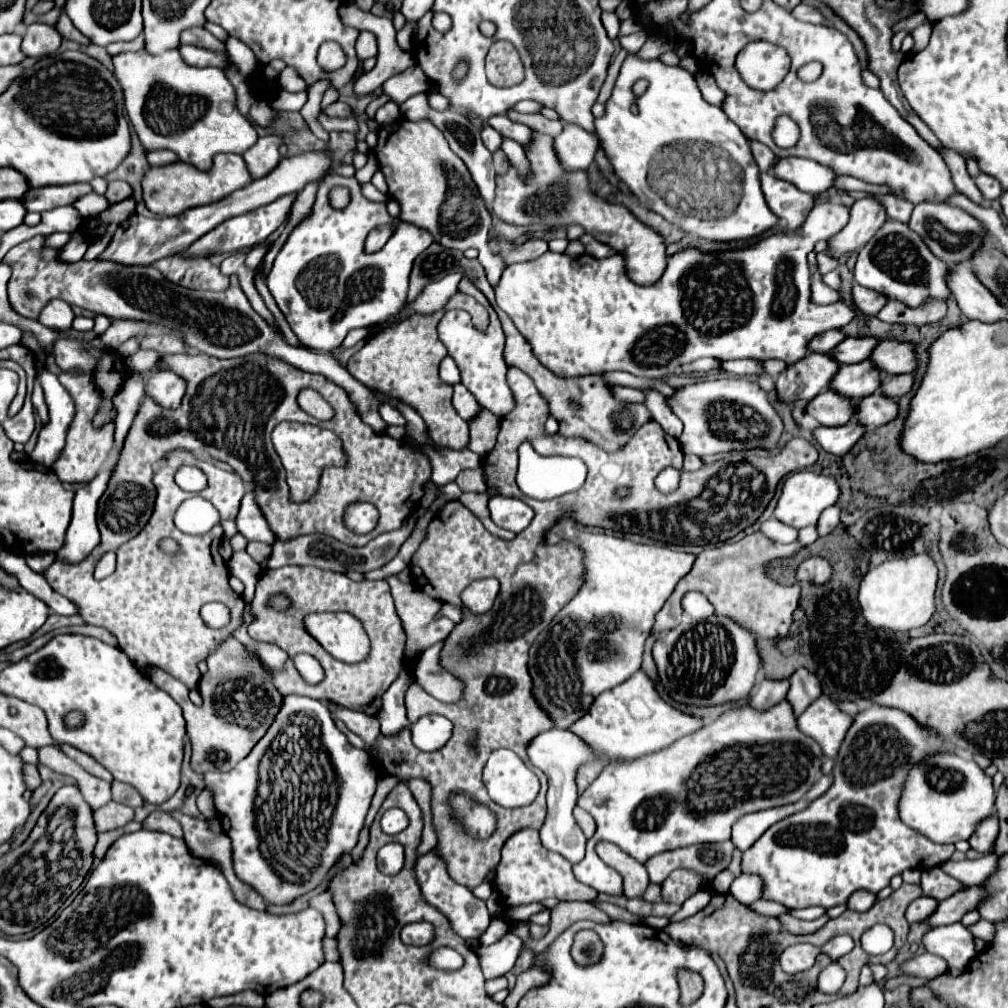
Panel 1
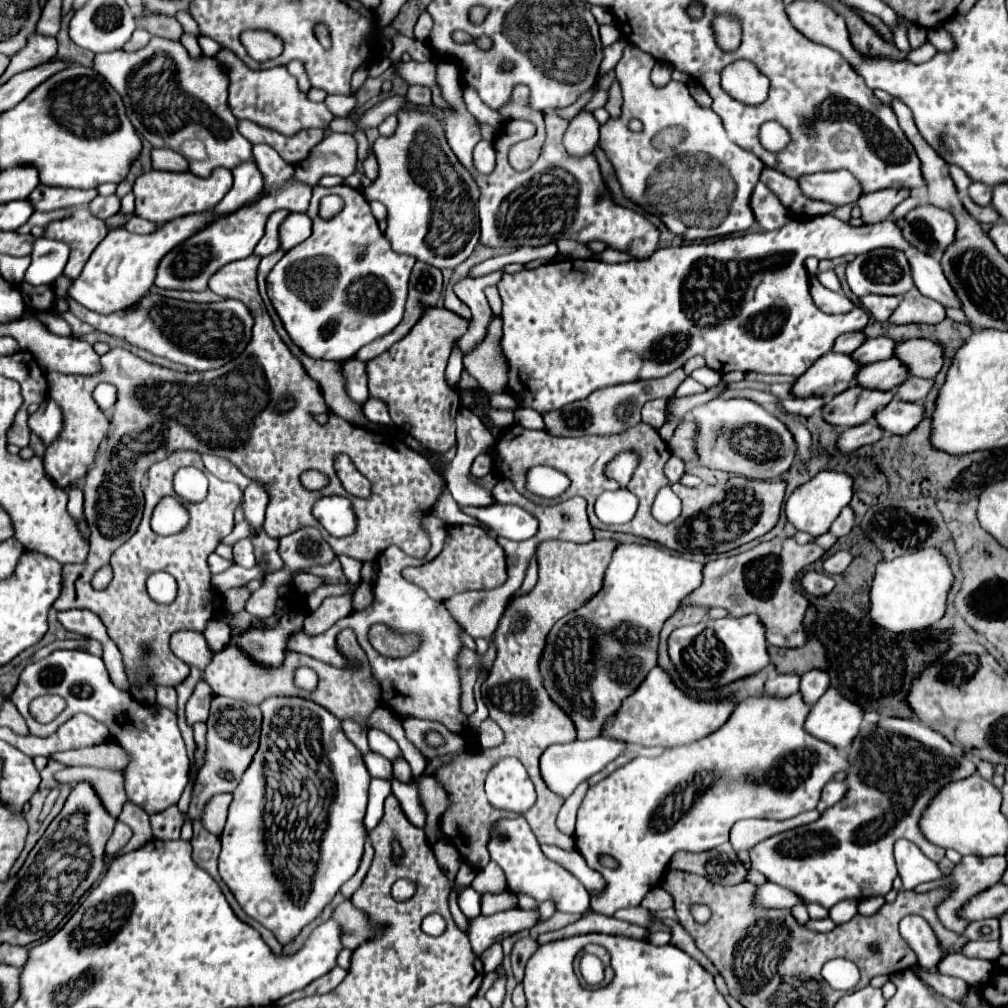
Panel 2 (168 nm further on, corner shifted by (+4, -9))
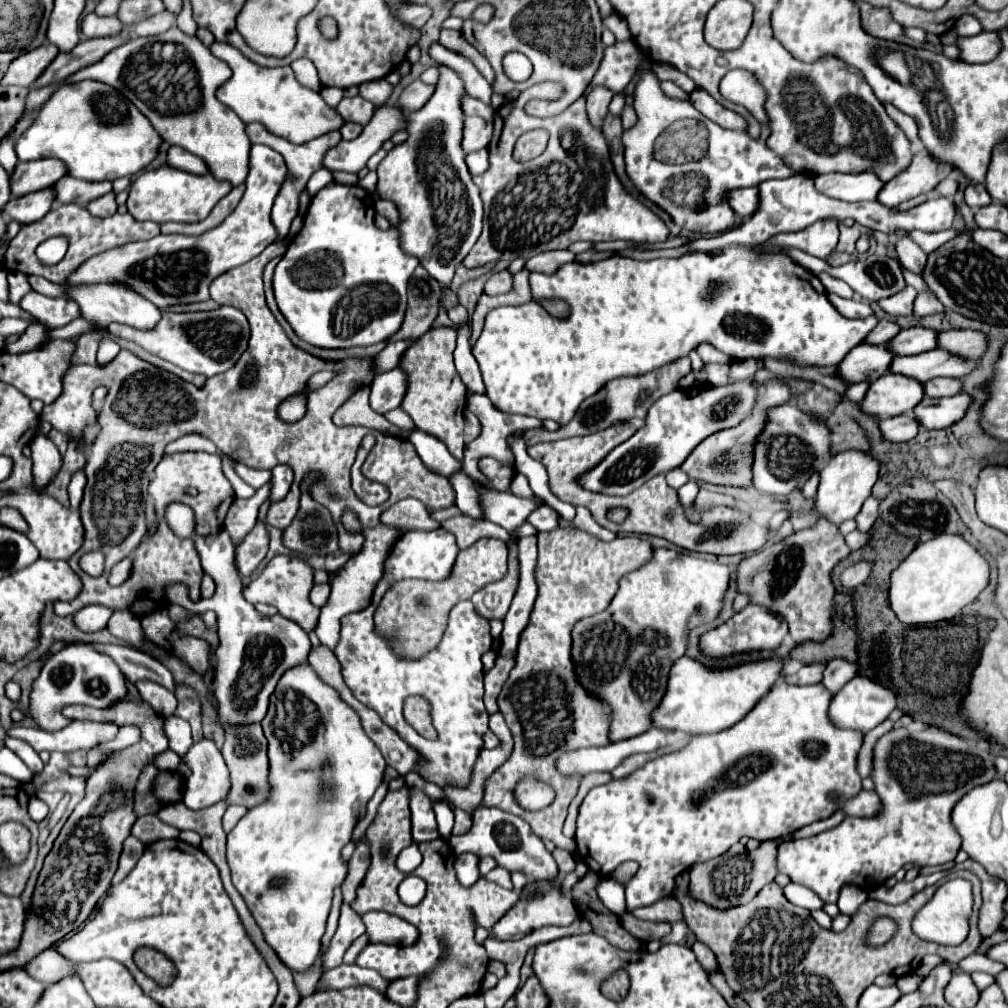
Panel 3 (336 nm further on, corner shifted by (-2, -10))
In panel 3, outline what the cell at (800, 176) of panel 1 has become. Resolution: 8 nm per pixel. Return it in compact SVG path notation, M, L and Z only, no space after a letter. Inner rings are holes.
M863 171L857 175L845 173L825 173L815 175L815 187L827 197L841 199L841 201L875 201L877 193L885 183L873 173Z

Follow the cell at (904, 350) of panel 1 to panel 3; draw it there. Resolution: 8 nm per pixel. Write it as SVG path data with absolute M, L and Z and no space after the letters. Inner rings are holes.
M951 329L939 335L939 349L953 351L965 359L977 359L985 355L989 337L983 331L973 329Z

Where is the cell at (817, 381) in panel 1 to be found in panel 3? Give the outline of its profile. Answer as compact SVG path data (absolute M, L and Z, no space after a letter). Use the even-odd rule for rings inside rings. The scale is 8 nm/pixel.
M863 343L855 347L843 363L839 363L837 375L851 385L859 381L875 381L889 371L893 359L895 353L887 345Z

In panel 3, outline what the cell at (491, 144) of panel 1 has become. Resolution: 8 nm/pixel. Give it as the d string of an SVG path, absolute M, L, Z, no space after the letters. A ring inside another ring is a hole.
M481 149L481 151L475 151L475 153L467 153L465 163L467 163L471 175L481 175L481 171L485 171L489 167L487 149Z

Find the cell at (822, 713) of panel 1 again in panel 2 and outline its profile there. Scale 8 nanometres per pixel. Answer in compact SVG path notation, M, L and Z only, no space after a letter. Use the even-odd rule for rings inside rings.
M829 688L811 708L805 720L807 734L823 740L837 750L845 750L859 732L863 710L843 698L835 688Z

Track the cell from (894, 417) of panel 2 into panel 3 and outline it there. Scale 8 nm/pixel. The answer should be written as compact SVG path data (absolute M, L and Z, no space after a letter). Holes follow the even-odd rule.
M967 393L939 399L939 405L917 405L915 415L921 419L925 429L945 429L965 417L973 405L973 397Z

